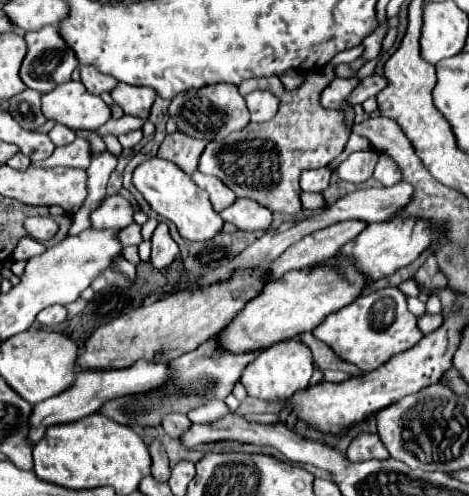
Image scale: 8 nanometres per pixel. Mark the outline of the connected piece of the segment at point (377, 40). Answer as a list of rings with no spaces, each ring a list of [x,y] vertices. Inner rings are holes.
[[[386,25],[378,27],[374,33],[370,33],[364,41],[362,41],[362,47],[364,47],[364,53],[362,53],[362,59],[366,61],[372,61],[380,55],[380,45],[382,45],[382,39],[386,35]]]

